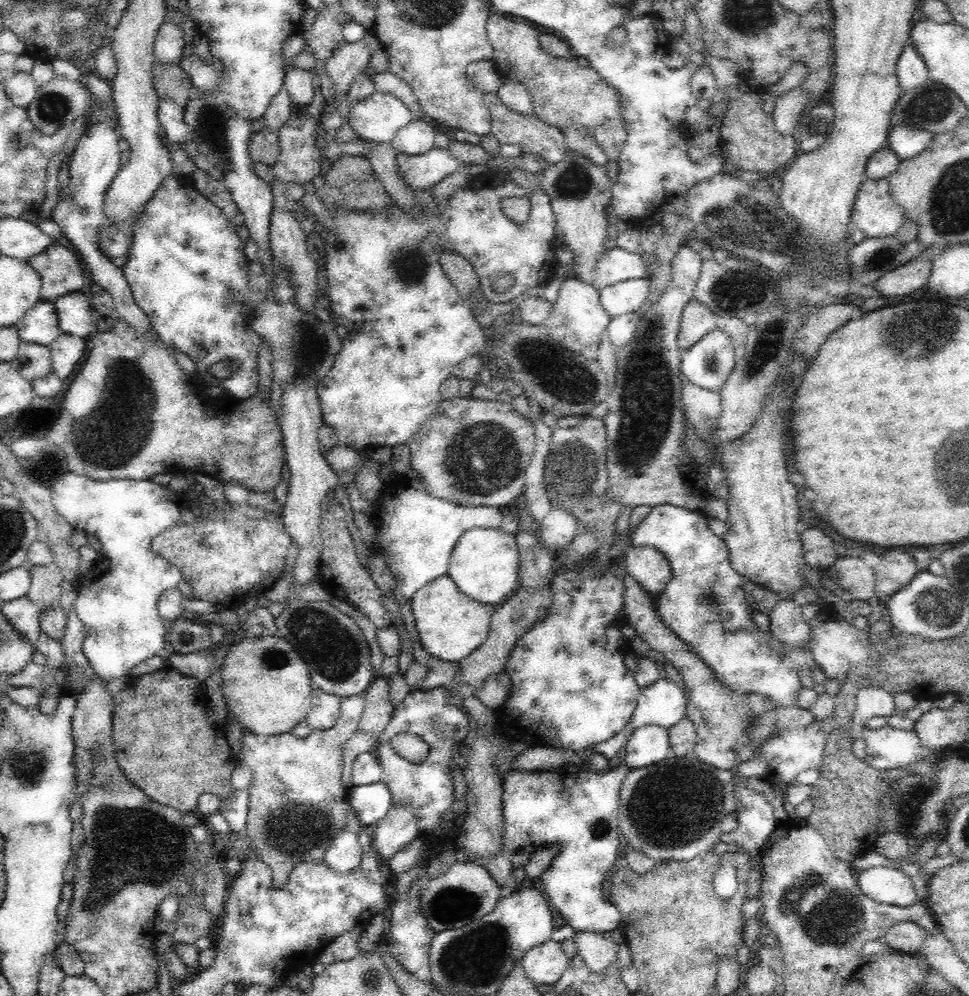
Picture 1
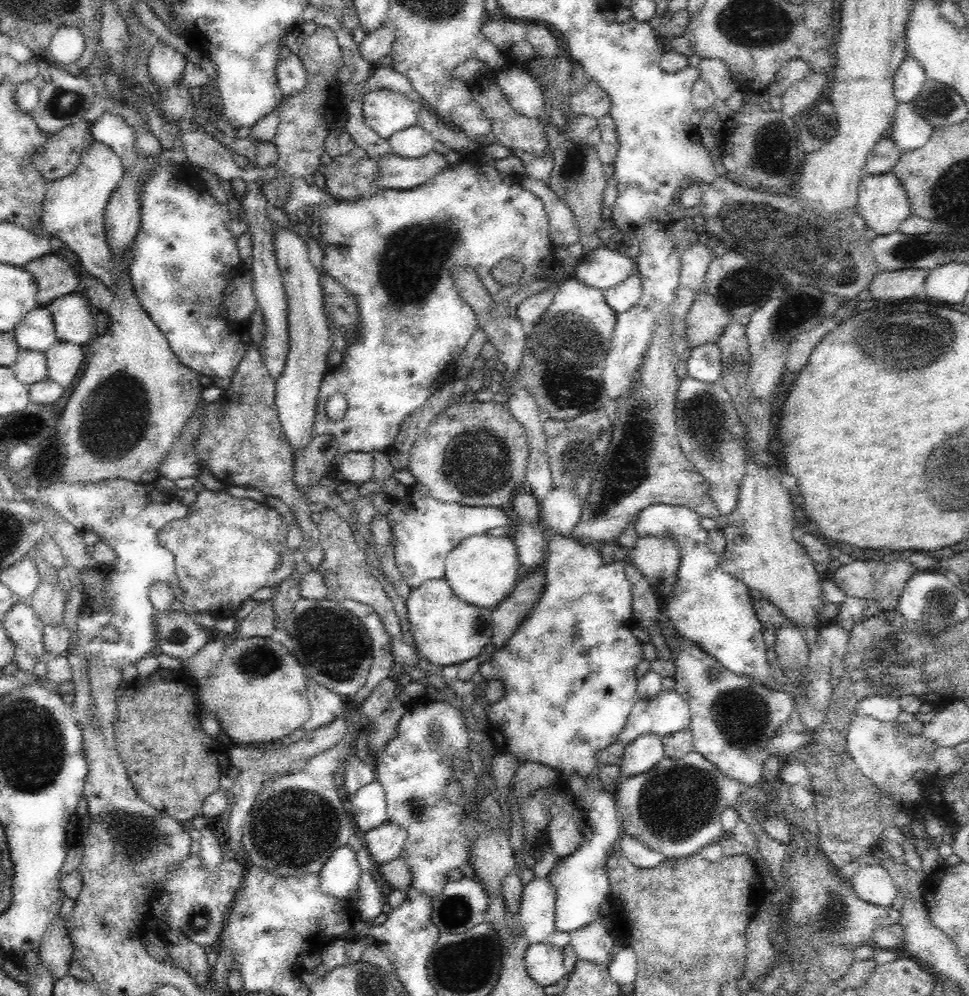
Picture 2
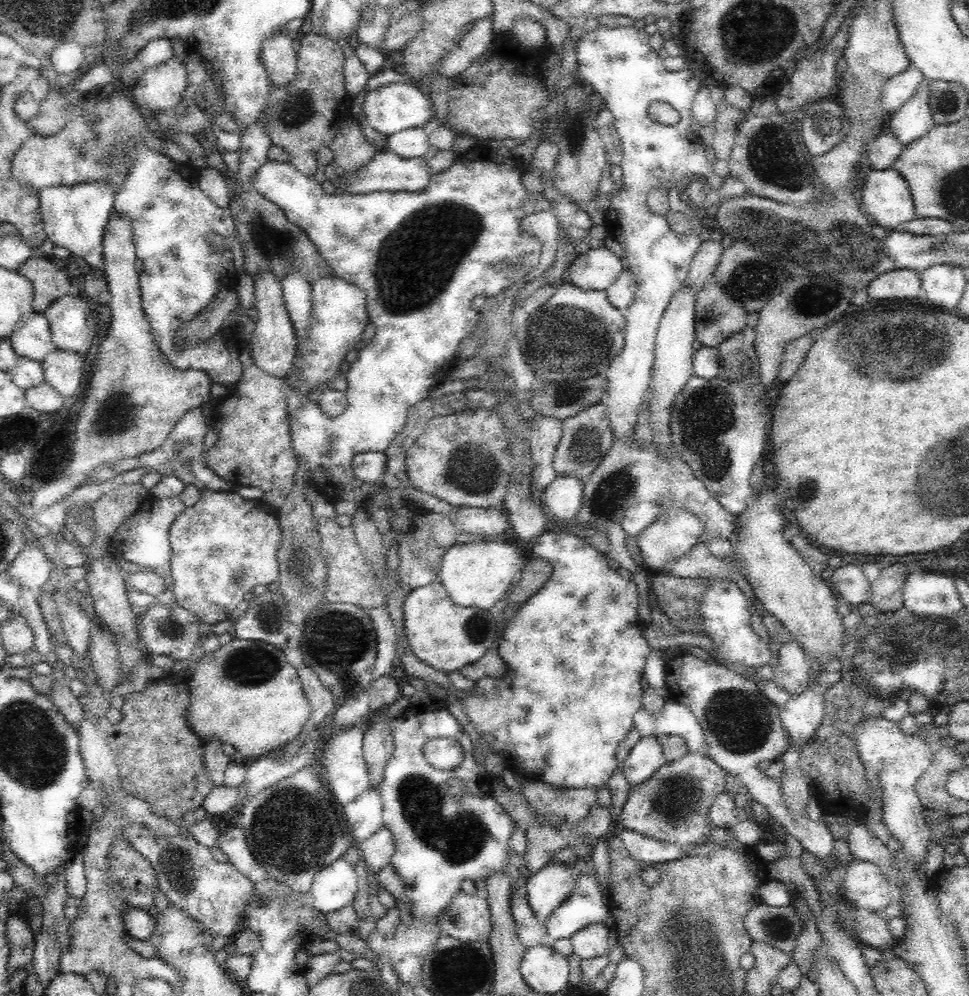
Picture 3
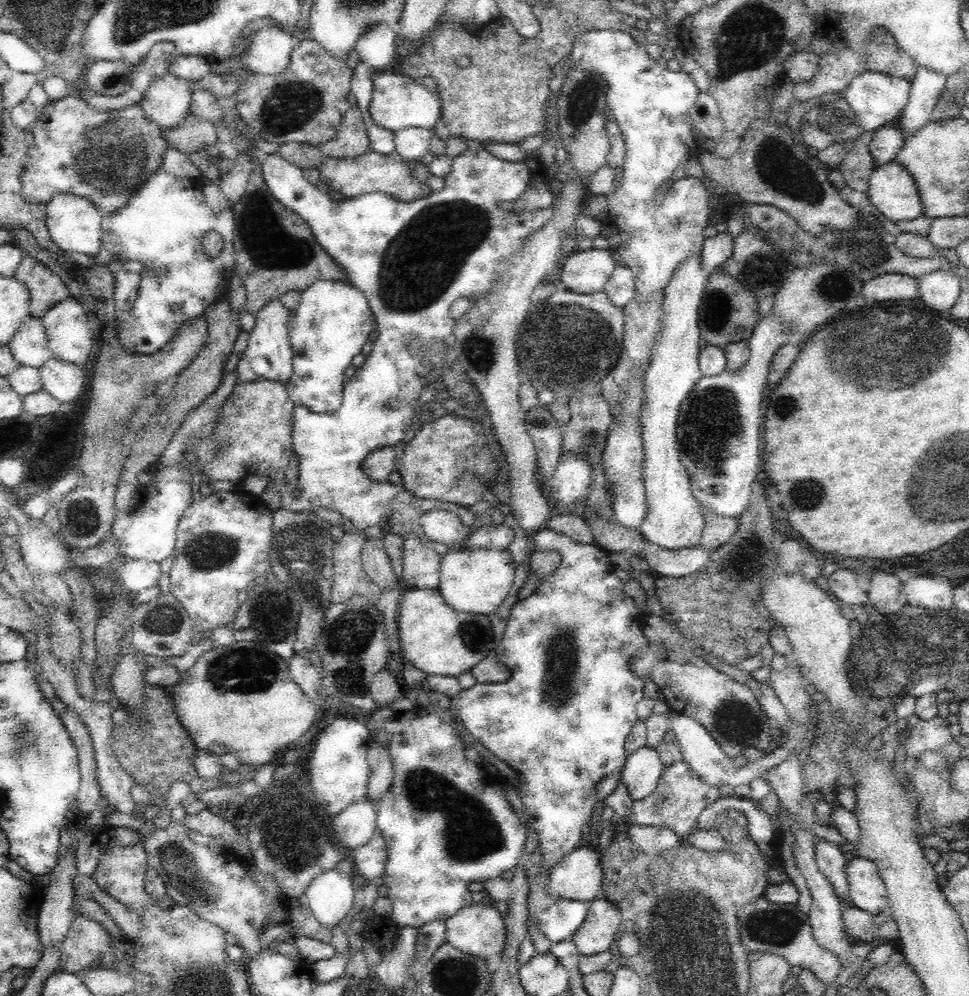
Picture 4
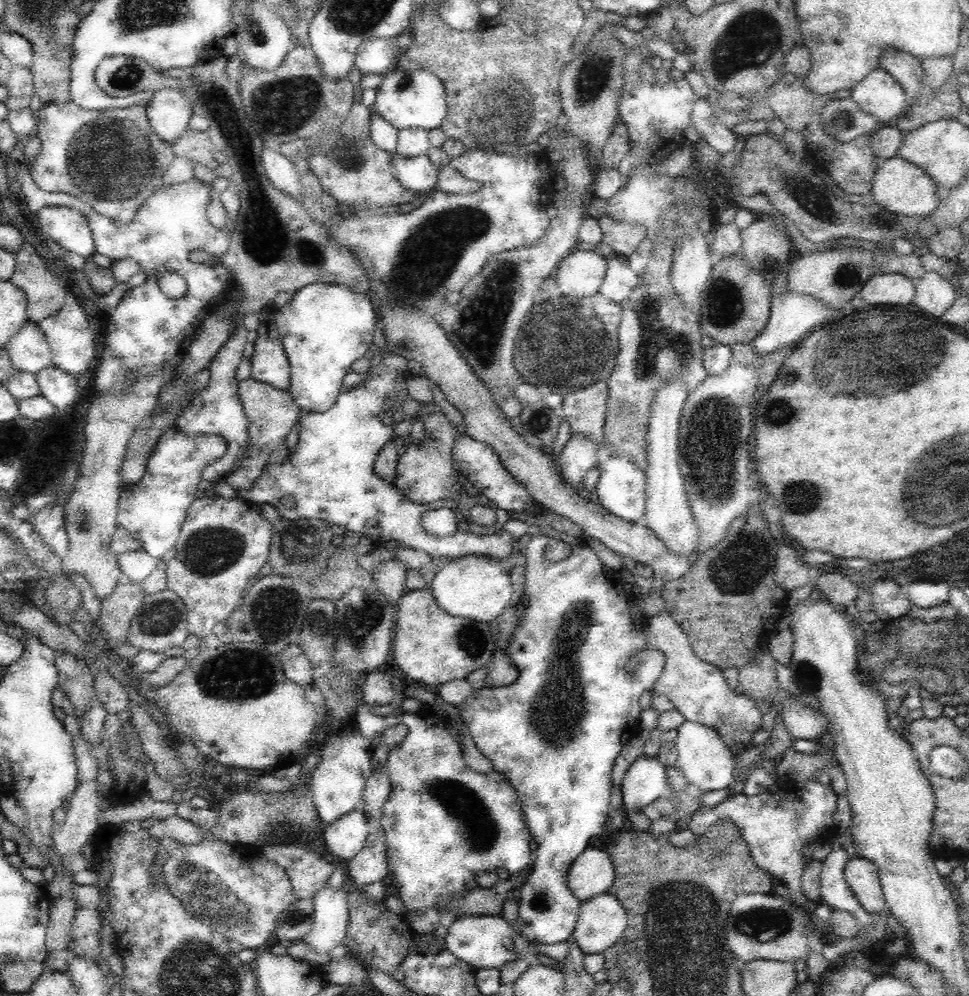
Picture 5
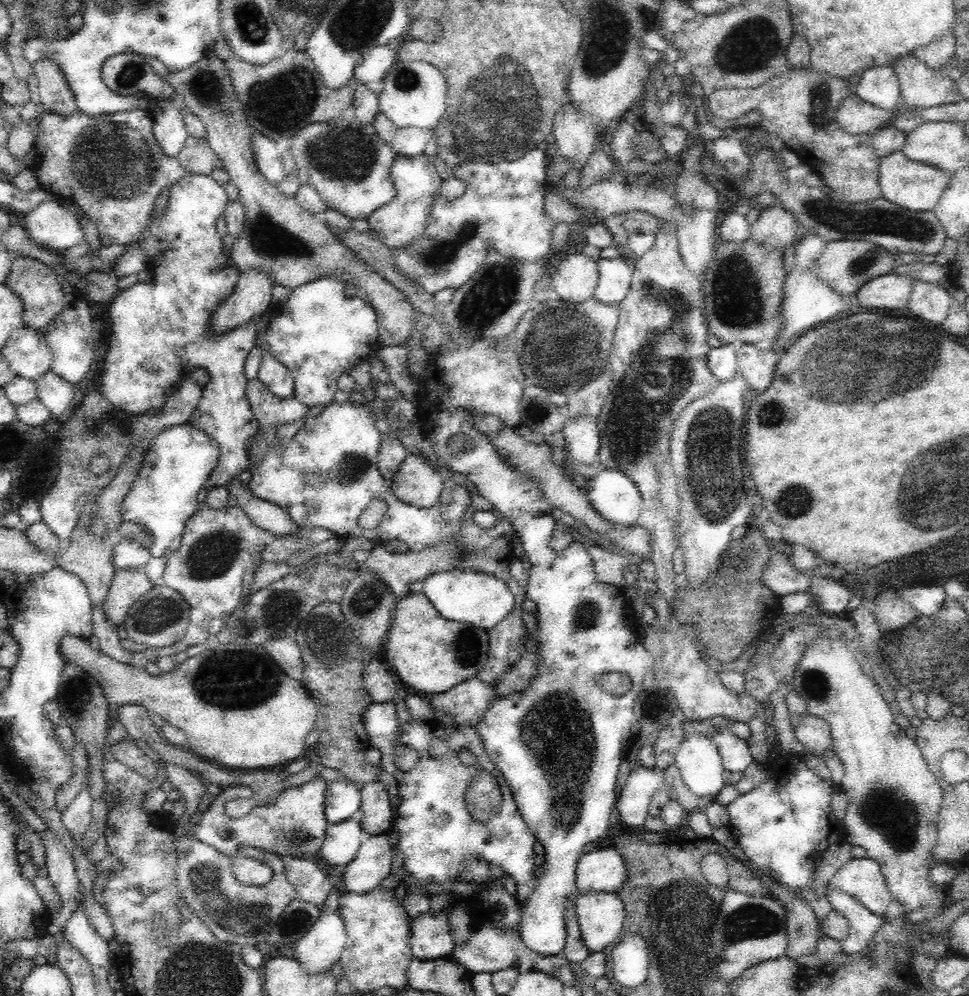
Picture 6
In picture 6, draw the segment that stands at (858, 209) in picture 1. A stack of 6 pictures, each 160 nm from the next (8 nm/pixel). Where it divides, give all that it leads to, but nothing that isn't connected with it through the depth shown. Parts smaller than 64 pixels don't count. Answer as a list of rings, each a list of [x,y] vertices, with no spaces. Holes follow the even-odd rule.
[[[902,150],[881,157],[879,166],[879,185],[882,197],[898,206],[920,212],[932,211],[944,189],[950,182],[952,172],[936,165],[910,160]]]

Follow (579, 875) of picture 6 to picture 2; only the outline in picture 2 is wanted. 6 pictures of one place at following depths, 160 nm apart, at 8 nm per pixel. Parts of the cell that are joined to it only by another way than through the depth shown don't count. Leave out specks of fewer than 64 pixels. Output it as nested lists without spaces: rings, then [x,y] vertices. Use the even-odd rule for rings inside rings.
[[[549,875],[536,877],[524,886],[520,908],[513,918],[519,926],[520,933],[530,945],[548,943],[549,937],[556,932],[555,927],[555,888]]]

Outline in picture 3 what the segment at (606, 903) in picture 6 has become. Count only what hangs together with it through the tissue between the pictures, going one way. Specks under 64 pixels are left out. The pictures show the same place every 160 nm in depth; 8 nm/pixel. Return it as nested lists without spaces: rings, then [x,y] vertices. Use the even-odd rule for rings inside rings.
[[[611,923],[588,924],[582,931],[574,934],[572,940],[573,954],[579,958],[589,960],[595,956],[603,956],[609,952],[608,940],[610,938]]]

